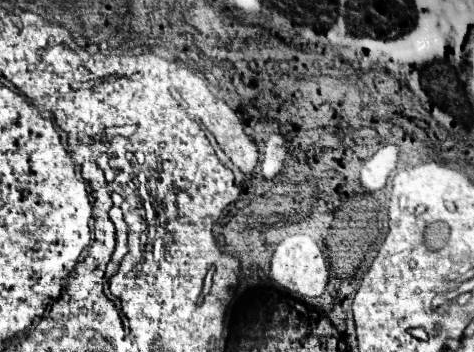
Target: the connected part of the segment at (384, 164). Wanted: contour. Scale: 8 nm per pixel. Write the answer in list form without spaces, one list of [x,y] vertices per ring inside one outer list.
[[[385,144],[383,148],[379,148],[369,160],[363,162],[359,184],[367,192],[381,190],[387,182],[387,176],[393,172],[397,164],[397,154],[399,154],[399,148],[393,144]]]

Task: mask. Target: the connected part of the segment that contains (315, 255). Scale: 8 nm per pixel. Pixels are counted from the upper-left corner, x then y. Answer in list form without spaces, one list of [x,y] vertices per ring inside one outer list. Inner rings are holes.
[[[291,234],[275,246],[271,258],[271,278],[279,286],[301,296],[321,296],[329,280],[329,262],[313,238],[307,234]]]

